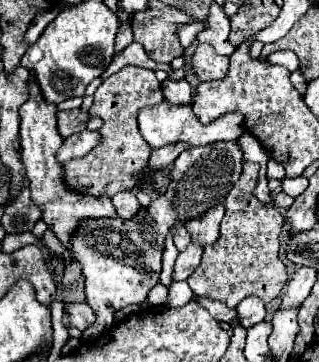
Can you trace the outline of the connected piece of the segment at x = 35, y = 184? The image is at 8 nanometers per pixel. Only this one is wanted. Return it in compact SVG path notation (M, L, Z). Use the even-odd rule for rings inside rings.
M30 76L30 98L26 104L22 104L20 108L20 156L22 156L22 164L24 164L24 174L28 178L30 184L30 192L32 192L32 202L42 210L42 220L52 226L52 232L56 234L56 238L62 242L62 246L66 248L62 254L62 262L68 266L72 262L72 244L70 238L74 236L74 232L78 230L80 222L86 218L114 218L116 216L116 208L112 204L110 198L102 196L102 198L86 198L80 192L74 192L66 186L64 182L64 164L60 164L56 160L56 152L58 148L64 144L62 136L58 134L56 128L56 104L48 104L42 98L42 92L34 80L34 76Z

